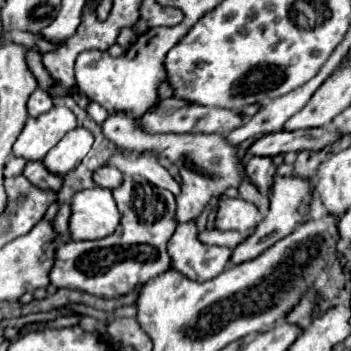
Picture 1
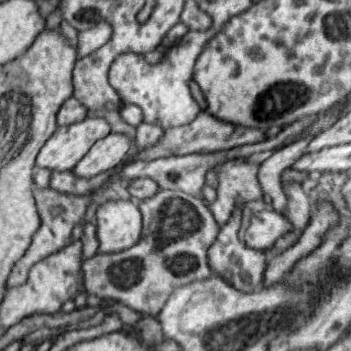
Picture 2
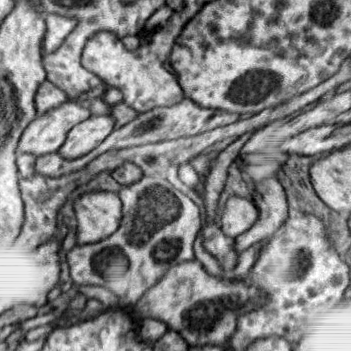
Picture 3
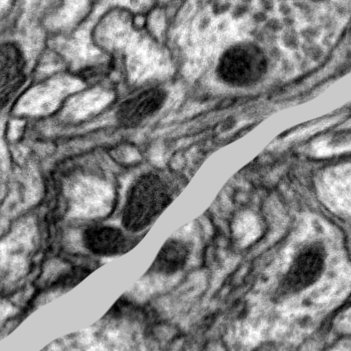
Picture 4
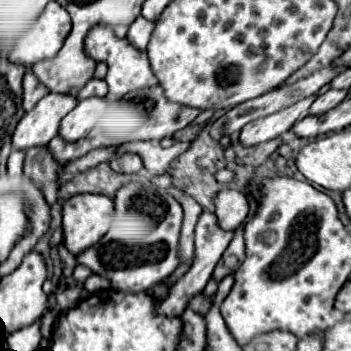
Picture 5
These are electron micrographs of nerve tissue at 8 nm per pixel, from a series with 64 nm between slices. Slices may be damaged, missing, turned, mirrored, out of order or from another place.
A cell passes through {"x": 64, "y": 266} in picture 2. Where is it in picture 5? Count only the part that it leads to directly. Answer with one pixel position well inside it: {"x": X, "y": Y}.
{"x": 19, "y": 299}

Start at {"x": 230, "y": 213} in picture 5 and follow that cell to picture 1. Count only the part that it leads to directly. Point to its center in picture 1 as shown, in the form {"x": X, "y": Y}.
{"x": 233, "y": 214}

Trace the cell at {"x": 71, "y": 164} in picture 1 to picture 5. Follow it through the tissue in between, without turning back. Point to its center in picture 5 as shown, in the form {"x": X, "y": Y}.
{"x": 81, "y": 121}

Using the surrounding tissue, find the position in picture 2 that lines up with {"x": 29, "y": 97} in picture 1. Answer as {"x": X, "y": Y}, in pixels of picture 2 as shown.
{"x": 61, "y": 105}

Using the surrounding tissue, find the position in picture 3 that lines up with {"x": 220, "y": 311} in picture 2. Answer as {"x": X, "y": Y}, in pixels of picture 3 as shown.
{"x": 200, "y": 291}

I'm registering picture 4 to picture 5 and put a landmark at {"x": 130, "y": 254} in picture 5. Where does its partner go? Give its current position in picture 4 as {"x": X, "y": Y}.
{"x": 123, "y": 242}

